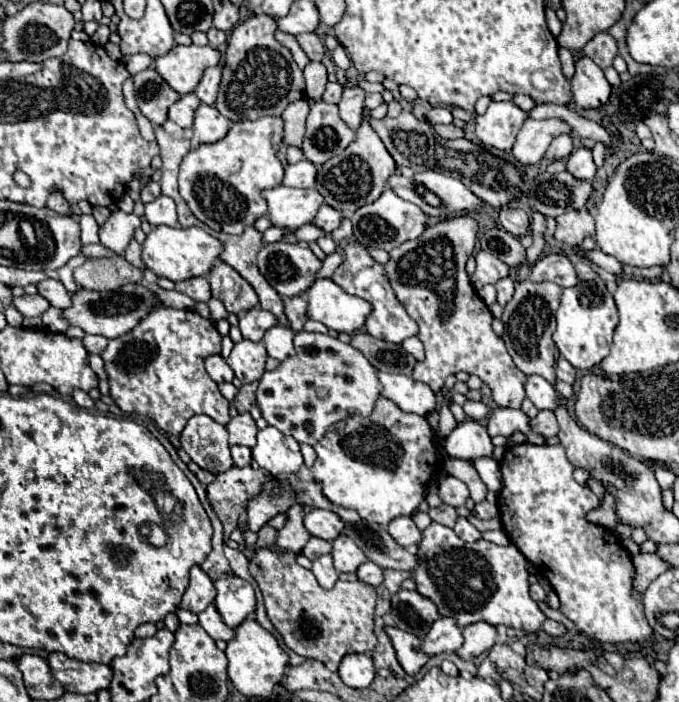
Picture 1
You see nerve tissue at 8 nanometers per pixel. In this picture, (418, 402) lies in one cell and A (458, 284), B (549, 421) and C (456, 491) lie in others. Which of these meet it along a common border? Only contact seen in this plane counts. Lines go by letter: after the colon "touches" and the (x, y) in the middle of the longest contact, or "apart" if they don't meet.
A: touches (423, 382)
B: apart
C: apart

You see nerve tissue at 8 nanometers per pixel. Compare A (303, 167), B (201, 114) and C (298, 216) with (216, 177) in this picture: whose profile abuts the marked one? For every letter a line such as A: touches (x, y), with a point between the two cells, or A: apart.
A: touches (283, 176)
B: touches (217, 139)
C: touches (264, 197)

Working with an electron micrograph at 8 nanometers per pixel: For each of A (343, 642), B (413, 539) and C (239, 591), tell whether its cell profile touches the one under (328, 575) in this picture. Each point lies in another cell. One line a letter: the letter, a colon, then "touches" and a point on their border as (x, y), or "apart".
A: touches (319, 583)
B: apart
C: apart

